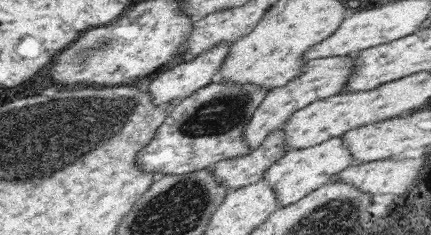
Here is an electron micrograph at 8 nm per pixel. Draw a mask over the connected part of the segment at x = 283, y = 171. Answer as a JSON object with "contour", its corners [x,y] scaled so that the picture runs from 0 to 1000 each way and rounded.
{"contour":[[[789,583],[754,596],[731,626],[698,634],[698,643],[668,643],[668,651],[643,677],[619,728],[608,762],[638,809],[638,851],[643,885],[661,881],[703,847],[726,809],[740,804],[747,787],[770,770],[770,753],[803,711],[819,702],[814,660],[796,613]]]}

